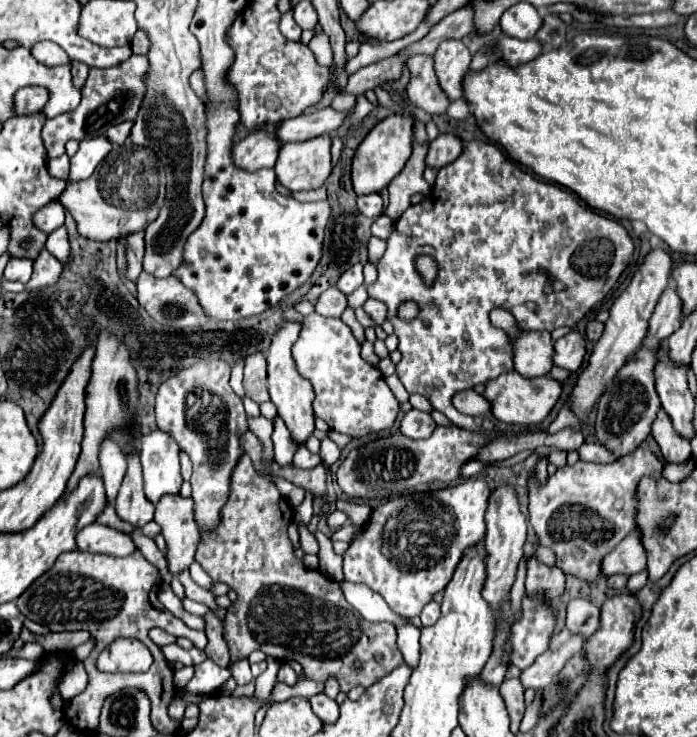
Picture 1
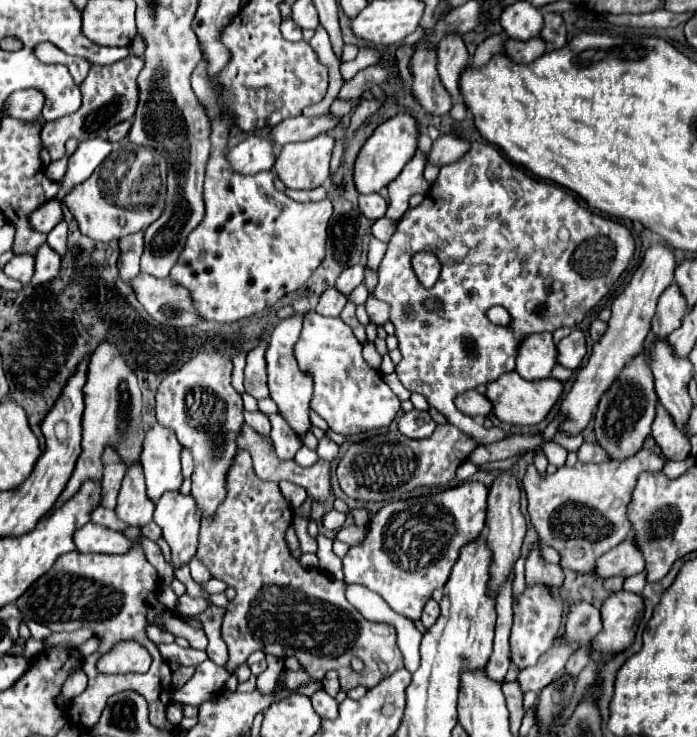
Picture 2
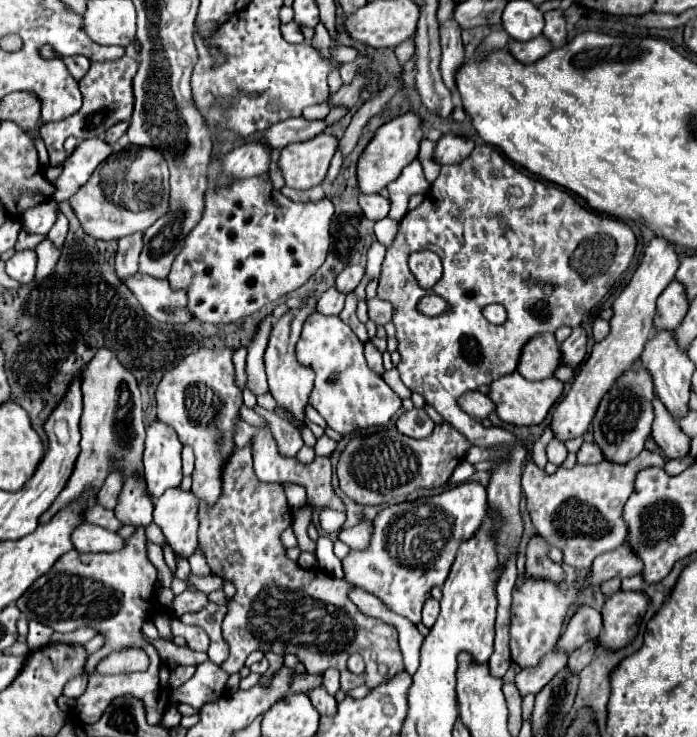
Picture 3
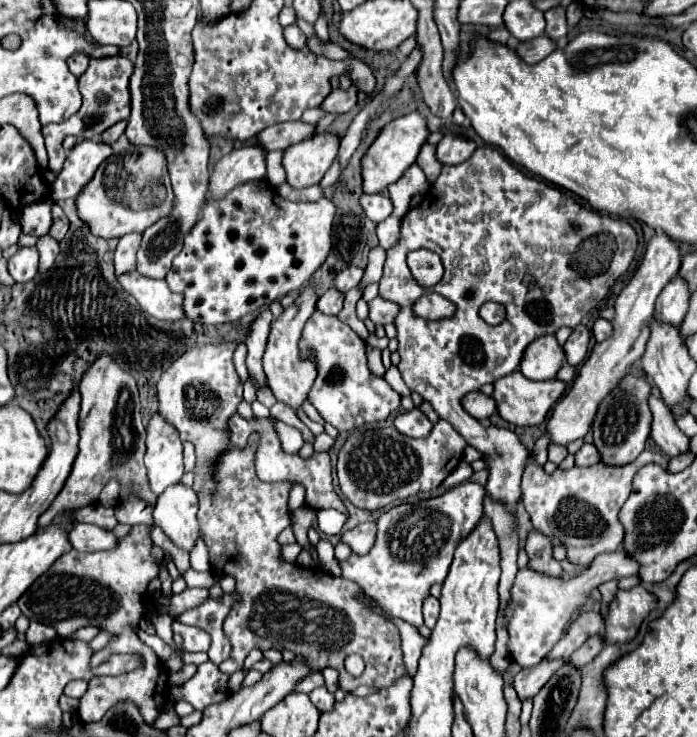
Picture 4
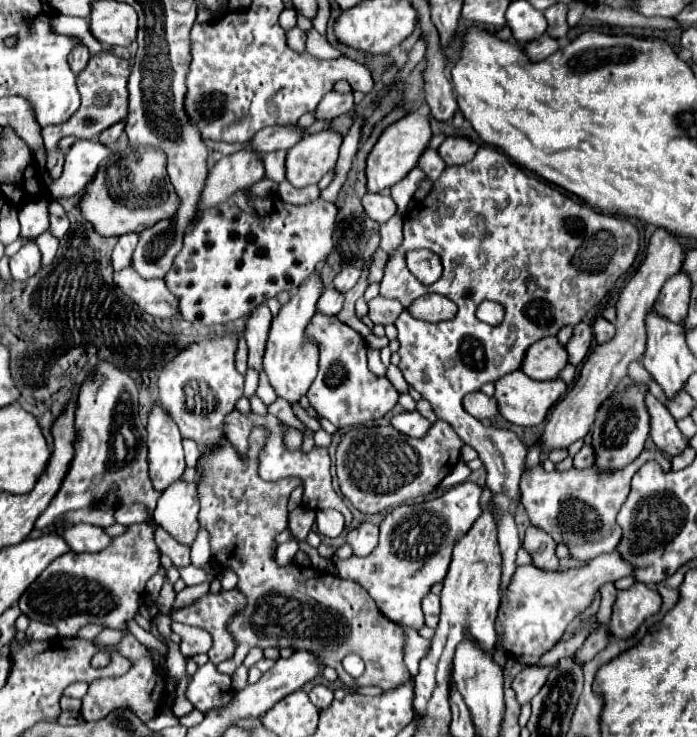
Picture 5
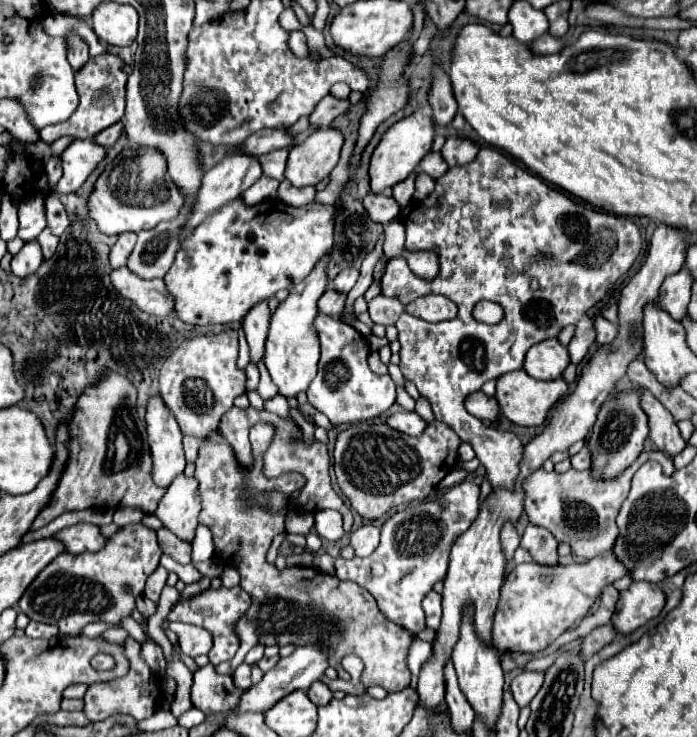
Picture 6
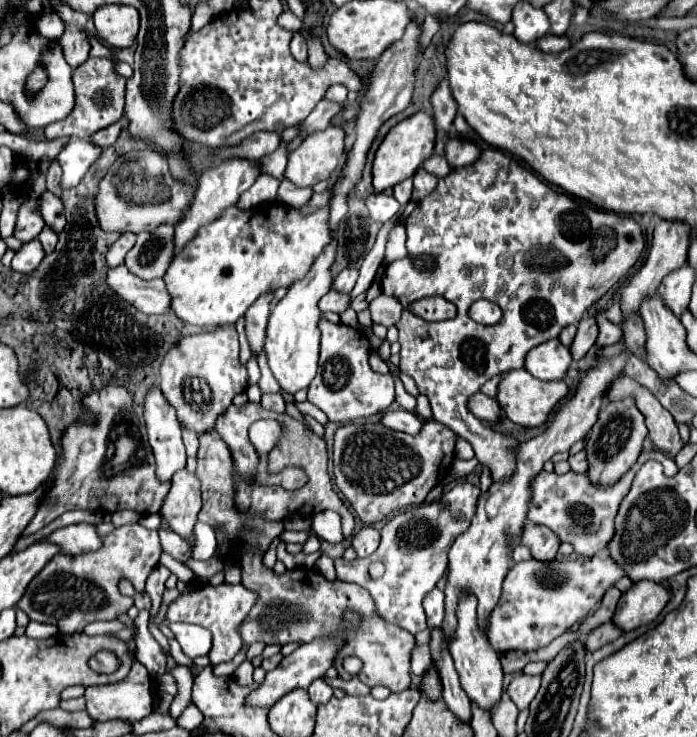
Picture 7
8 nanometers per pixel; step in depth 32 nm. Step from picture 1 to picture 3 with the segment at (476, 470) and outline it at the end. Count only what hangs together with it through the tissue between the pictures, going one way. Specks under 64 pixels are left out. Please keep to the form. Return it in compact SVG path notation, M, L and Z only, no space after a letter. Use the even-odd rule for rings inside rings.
M462 460L460 464L456 467L454 470L452 476L450 477L450 480L448 481L447 485L452 484L460 484L462 482L465 482L470 479L472 474L476 472L474 466L467 462L466 460Z

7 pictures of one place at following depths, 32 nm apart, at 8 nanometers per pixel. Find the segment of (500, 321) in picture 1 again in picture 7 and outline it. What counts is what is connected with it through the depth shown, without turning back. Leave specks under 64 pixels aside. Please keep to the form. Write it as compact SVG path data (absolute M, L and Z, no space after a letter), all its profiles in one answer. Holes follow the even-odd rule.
M478 300L472 304L470 308L470 316L472 320L480 322L480 324L496 324L500 322L500 316L502 316L502 310L500 306L496 306L494 302L488 302L488 300ZM548 340L532 348L526 356L524 368L538 380L562 380L572 364L570 350L560 340Z

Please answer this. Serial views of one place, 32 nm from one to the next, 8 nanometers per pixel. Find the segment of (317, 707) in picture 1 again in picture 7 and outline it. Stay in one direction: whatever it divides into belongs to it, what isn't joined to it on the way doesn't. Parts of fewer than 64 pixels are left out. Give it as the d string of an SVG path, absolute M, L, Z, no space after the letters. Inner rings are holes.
M314 680L308 688L308 694L314 704L326 704L332 698L332 688L324 680Z

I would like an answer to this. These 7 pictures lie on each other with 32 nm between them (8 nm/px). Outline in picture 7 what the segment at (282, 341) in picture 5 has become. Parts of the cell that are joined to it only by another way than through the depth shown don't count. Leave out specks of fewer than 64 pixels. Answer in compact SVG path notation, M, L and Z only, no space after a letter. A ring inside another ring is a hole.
M336 240L330 244L328 250L324 250L324 256L316 258L316 264L312 264L308 276L292 284L288 294L276 304L276 308L270 314L264 352L268 356L268 366L276 382L280 384L280 390L286 394L296 394L298 390L306 390L316 376L318 352L320 352L318 320L322 316L318 308L318 300L330 290L332 284L330 266L334 262L334 252L336 252Z

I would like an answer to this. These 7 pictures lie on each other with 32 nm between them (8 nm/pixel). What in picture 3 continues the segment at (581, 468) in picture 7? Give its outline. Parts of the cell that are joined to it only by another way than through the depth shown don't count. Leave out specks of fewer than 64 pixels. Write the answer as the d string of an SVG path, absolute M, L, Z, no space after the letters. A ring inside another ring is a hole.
M582 444L582 448L578 450L578 462L580 464L600 464L600 462L604 462L606 458L604 458L604 452L596 446L596 444Z

